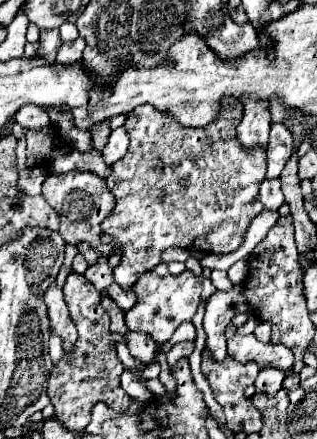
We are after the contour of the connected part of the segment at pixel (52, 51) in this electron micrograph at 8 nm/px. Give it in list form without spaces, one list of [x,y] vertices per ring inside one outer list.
[[[43,30],[41,32],[41,38],[39,38],[39,44],[41,44],[41,50],[37,52],[39,58],[45,58],[49,64],[55,64],[55,56],[57,56],[57,50],[61,46],[61,38],[59,38],[59,30]]]

